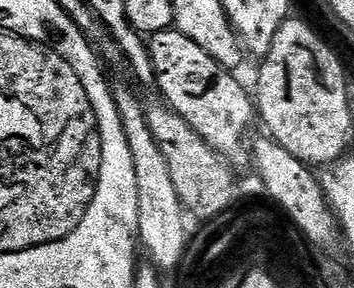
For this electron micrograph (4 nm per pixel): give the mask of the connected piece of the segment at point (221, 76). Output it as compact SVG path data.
M177 28L164 29L152 34L147 41L155 67L155 85L161 88L164 104L176 111L187 123L226 159L241 149L249 124L255 121L255 101L233 78L234 74L219 64L199 43L187 39Z

